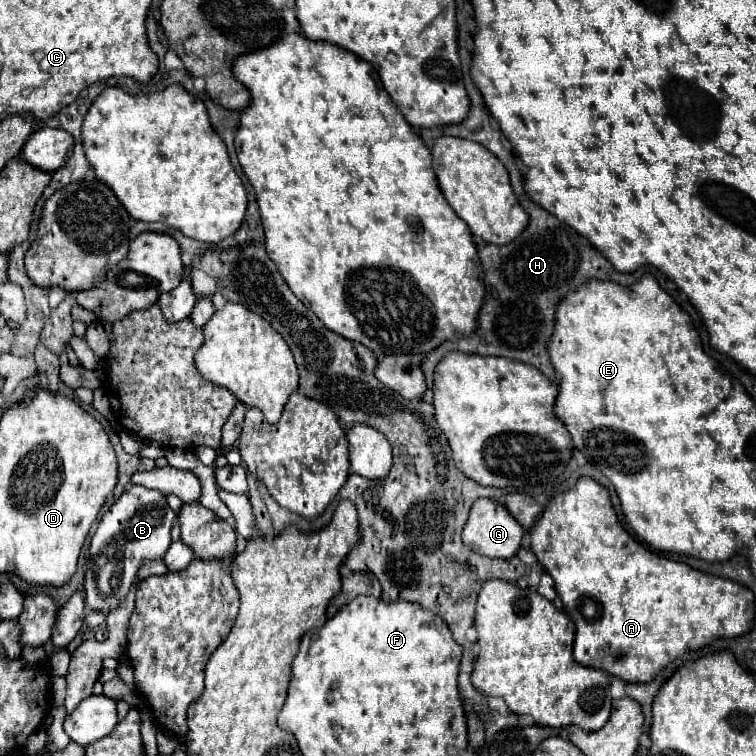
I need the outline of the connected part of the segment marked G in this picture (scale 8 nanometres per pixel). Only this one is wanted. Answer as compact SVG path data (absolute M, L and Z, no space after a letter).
M478 498L470 508L470 516L462 532L462 542L474 552L488 558L512 558L520 548L522 536L524 528L510 516L510 512L500 502L494 502L490 498Z

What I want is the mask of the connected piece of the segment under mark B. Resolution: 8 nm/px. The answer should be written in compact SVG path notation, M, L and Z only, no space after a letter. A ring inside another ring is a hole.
M132 486L126 490L102 516L96 534L92 536L90 544L90 556L86 562L86 606L92 610L100 610L104 614L110 614L118 608L118 602L126 598L126 594L132 588L132 582L138 574L138 570L150 562L162 560L170 546L170 528L176 514L166 504L166 496L162 496L156 490ZM106 572L110 574L110 586L112 594L104 596L98 588L98 574Z

